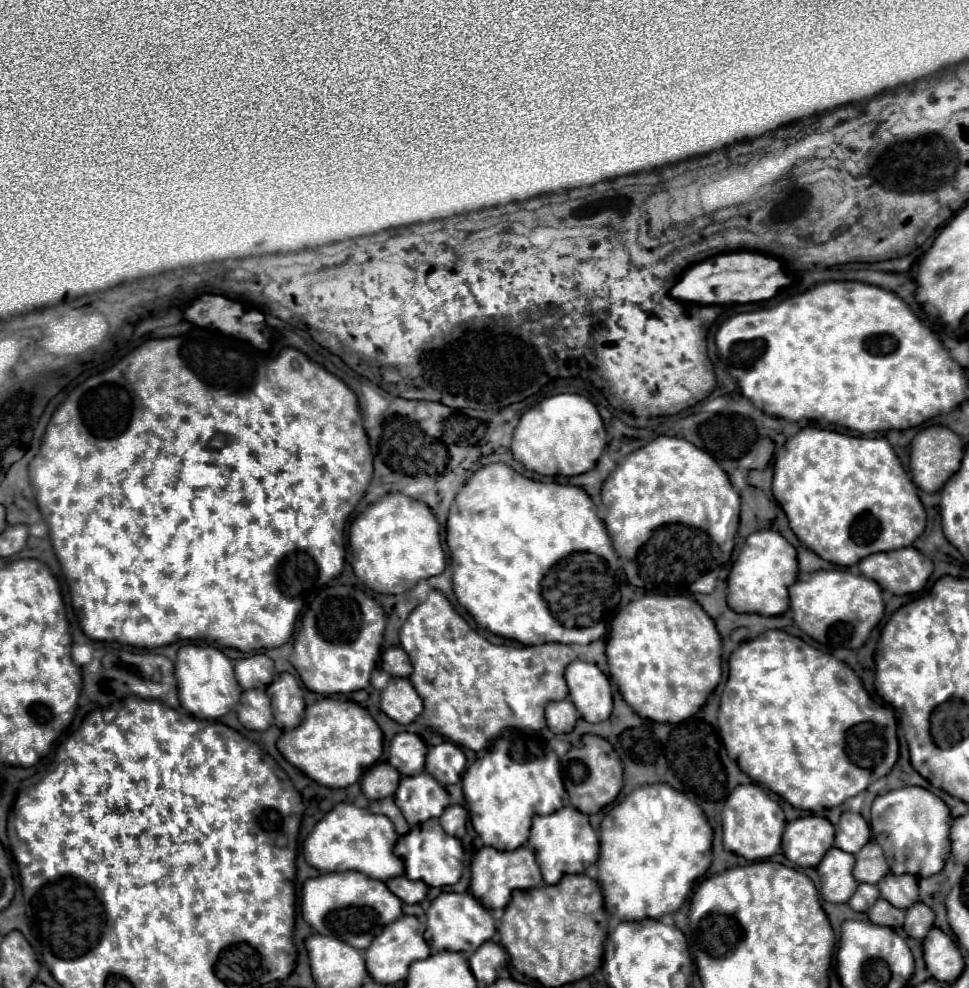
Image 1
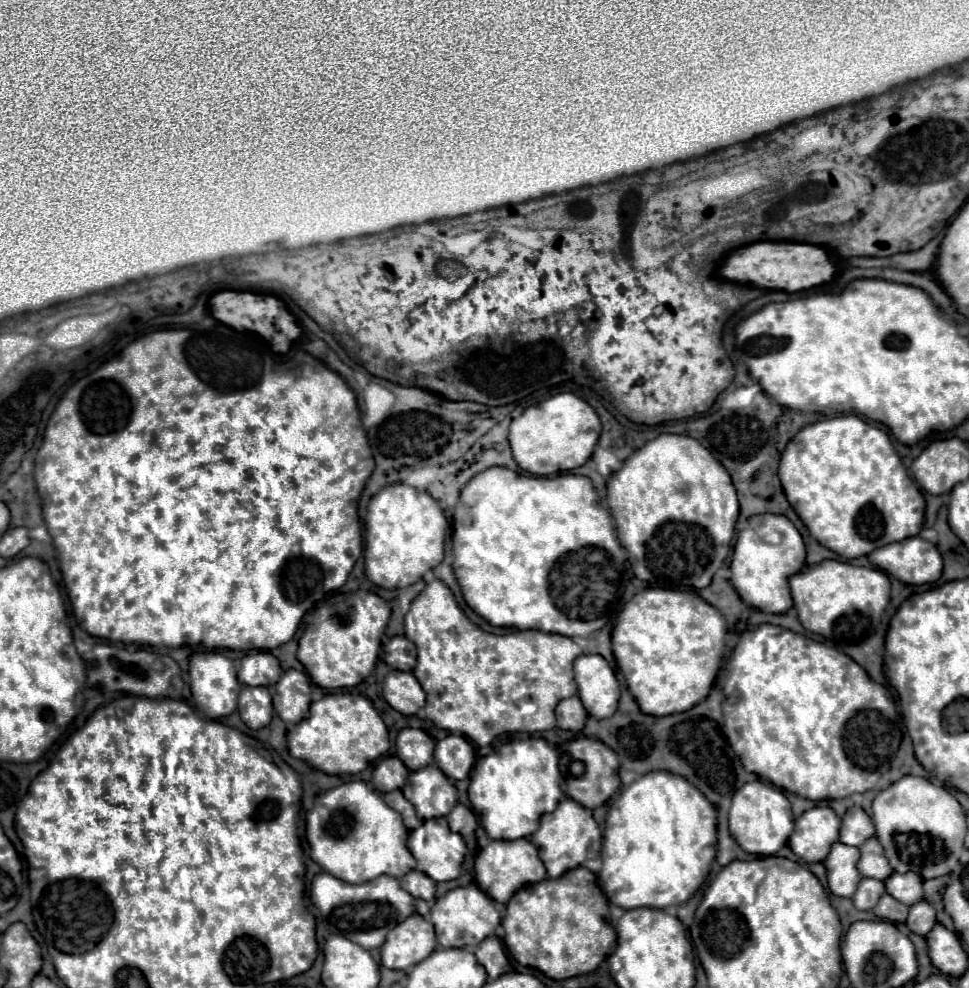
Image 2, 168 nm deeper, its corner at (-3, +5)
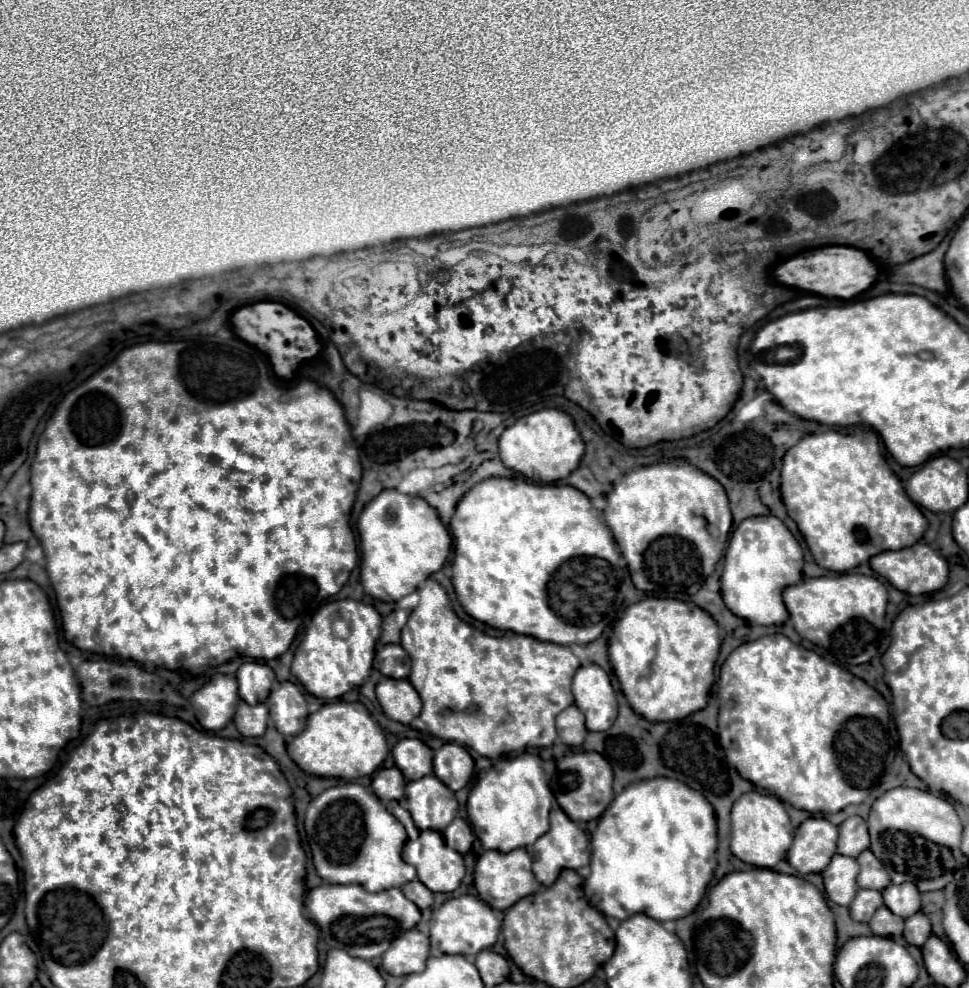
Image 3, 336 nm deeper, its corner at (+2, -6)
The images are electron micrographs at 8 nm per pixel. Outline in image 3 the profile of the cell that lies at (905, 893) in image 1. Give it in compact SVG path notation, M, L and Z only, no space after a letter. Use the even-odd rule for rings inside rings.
M904 882L904 884L890 884L886 890L882 890L884 906L890 908L896 916L910 918L920 910L920 892L916 884Z

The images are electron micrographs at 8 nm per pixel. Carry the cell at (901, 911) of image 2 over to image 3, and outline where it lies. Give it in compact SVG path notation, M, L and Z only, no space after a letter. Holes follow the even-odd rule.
M886 906L878 908L870 920L870 928L876 936L902 936L904 920L900 916L894 916Z

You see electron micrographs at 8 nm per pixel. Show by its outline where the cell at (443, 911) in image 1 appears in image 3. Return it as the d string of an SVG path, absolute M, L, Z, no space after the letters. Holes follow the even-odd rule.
M466 894L460 898L446 900L438 910L432 912L430 920L430 944L440 954L464 954L476 956L478 952L492 948L498 940L502 922L498 915L503 912L490 908L482 898Z

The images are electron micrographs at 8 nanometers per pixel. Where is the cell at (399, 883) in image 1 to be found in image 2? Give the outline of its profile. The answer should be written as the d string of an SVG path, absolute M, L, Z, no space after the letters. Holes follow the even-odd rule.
M411 871L399 881L403 881L403 889L407 889L407 893L411 893L417 899L431 901L435 897L435 881L431 881L431 877L427 877L425 873Z

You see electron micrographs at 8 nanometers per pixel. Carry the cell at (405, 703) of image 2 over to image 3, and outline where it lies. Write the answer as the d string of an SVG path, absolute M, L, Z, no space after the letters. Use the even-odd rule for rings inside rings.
M384 678L376 686L376 696L384 714L402 724L410 724L422 710L422 700L408 680Z

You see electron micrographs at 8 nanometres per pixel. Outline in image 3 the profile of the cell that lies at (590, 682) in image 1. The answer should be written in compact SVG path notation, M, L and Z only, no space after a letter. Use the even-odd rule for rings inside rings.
M598 664L582 666L572 680L574 704L586 716L588 730L606 730L616 720L618 704L608 674Z

